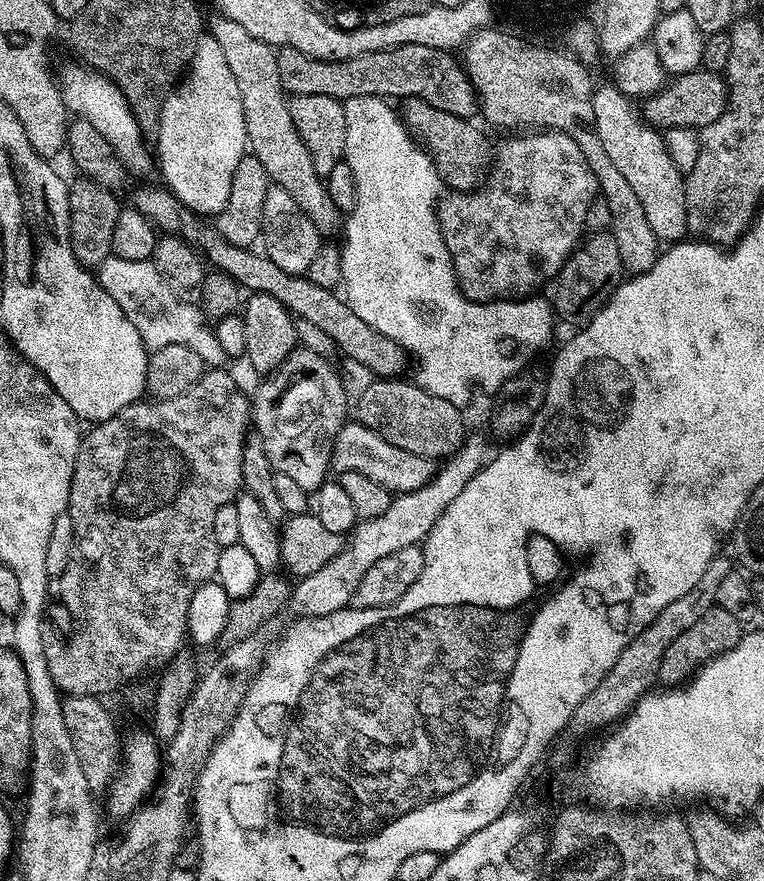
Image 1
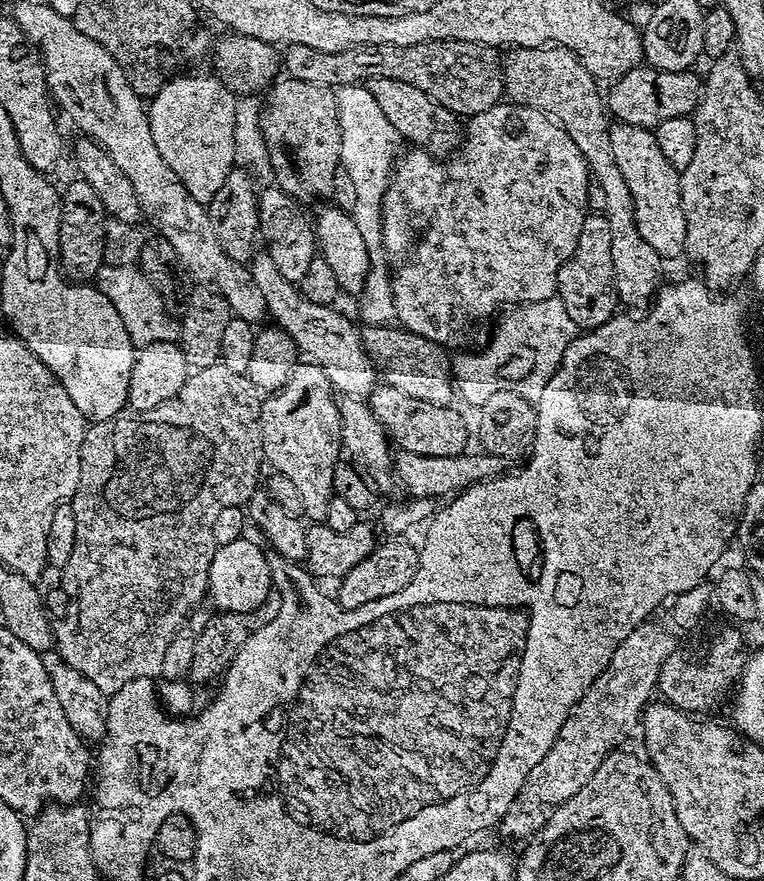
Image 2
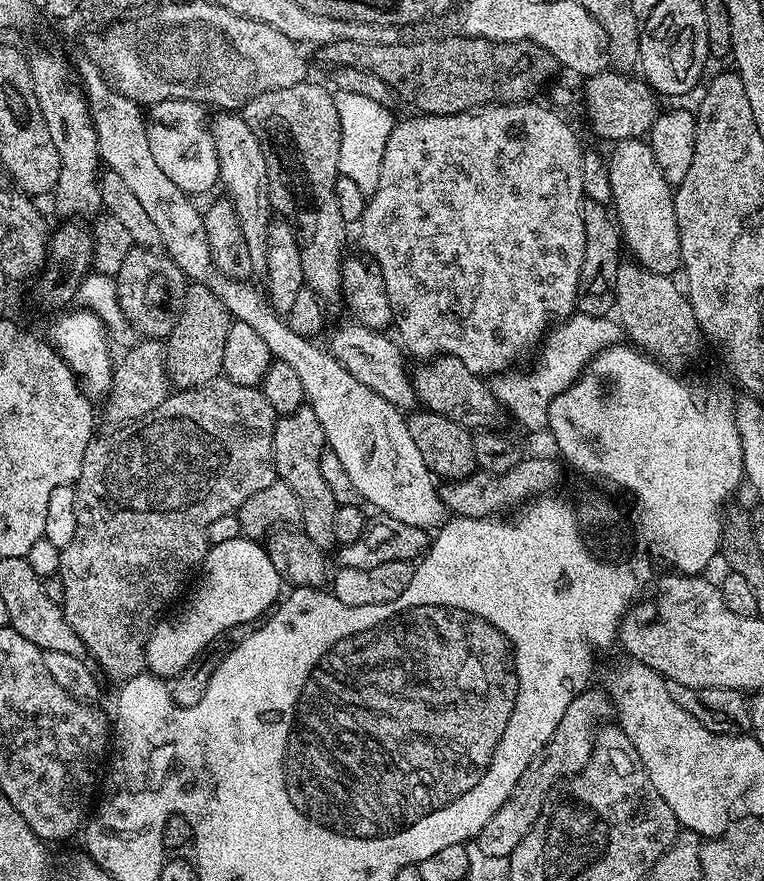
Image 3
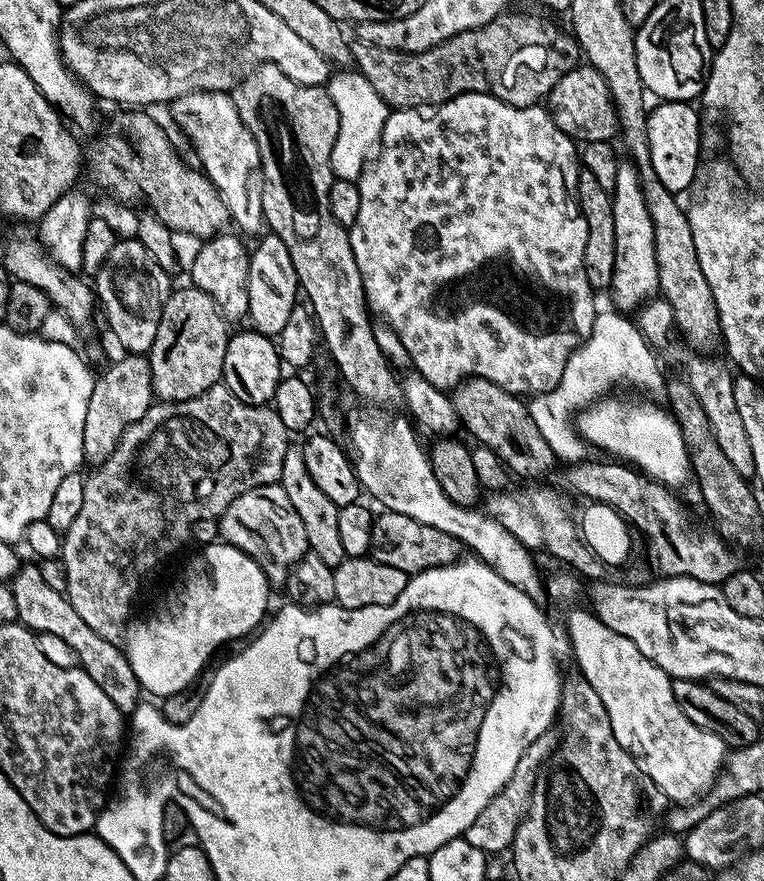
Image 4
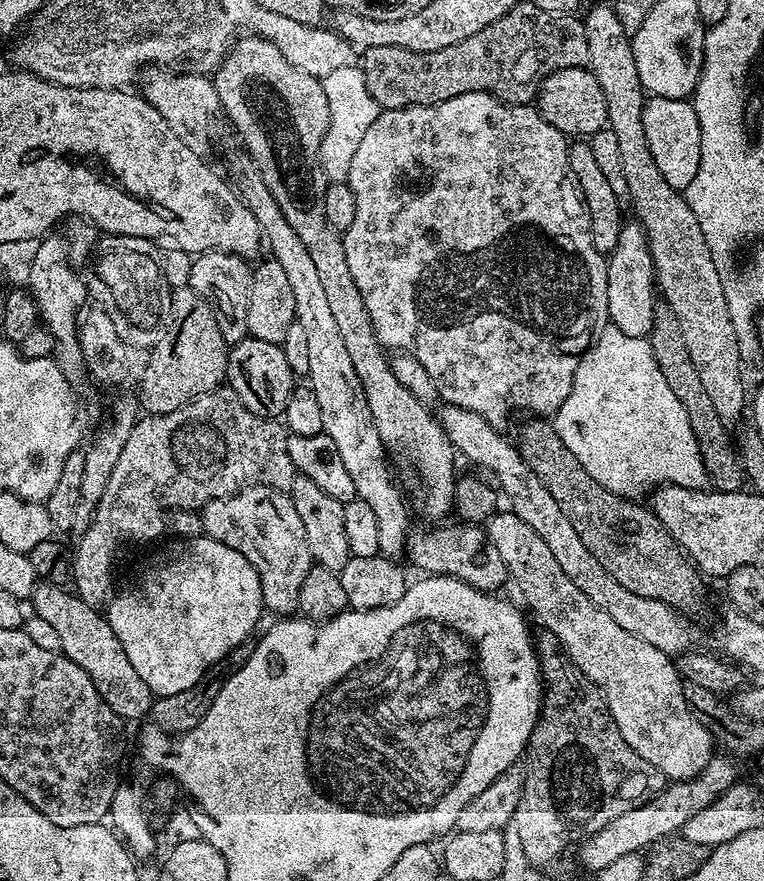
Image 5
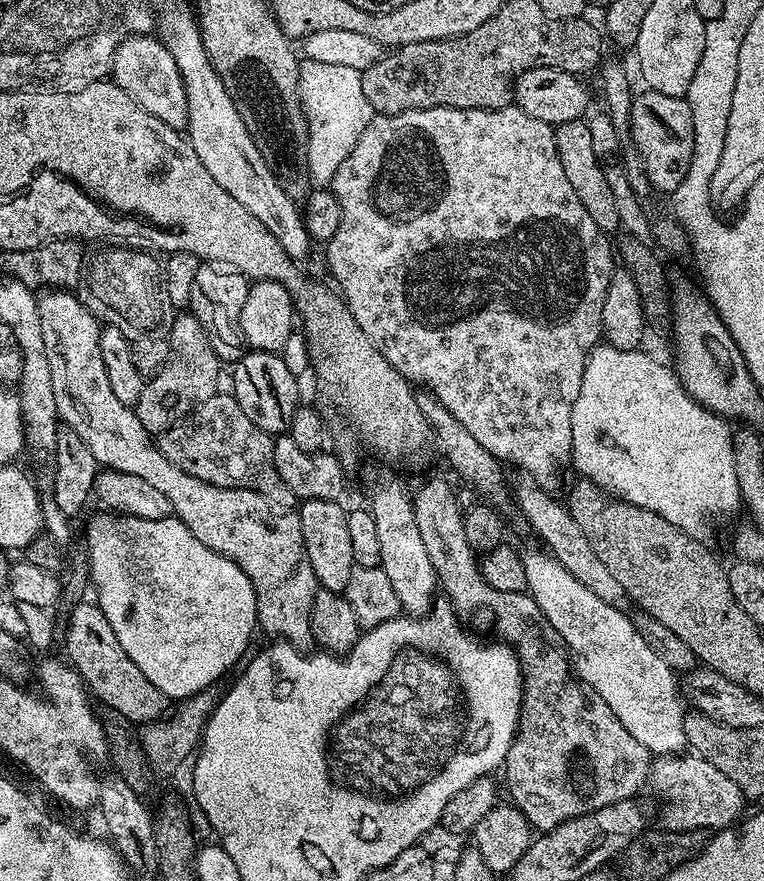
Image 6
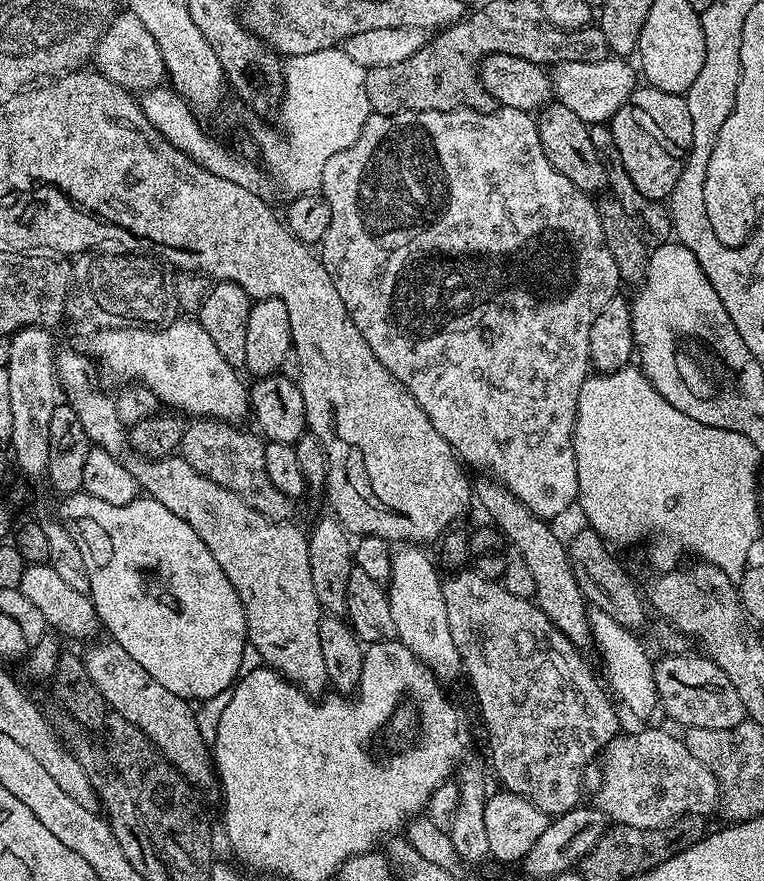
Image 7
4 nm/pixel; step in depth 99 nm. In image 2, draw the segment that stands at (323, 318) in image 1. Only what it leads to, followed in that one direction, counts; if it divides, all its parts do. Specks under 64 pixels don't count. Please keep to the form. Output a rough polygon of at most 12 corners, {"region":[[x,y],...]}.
{"region":[[368,326],[379,379],[418,402],[449,407],[449,353],[414,335]]}

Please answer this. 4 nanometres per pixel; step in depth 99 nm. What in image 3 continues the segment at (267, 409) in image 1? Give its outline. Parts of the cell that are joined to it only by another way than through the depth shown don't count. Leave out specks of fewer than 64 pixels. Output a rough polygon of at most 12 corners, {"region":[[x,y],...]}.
{"region":[[310,407],[277,419],[276,475],[298,498],[299,527],[336,544],[326,441]]}

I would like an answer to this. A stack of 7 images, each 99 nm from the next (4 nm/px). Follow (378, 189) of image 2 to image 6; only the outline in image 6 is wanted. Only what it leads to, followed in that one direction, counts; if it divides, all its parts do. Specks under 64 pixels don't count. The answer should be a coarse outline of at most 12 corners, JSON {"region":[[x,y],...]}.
{"region":[[305,59],[308,173],[331,185],[373,111],[350,66]]}

